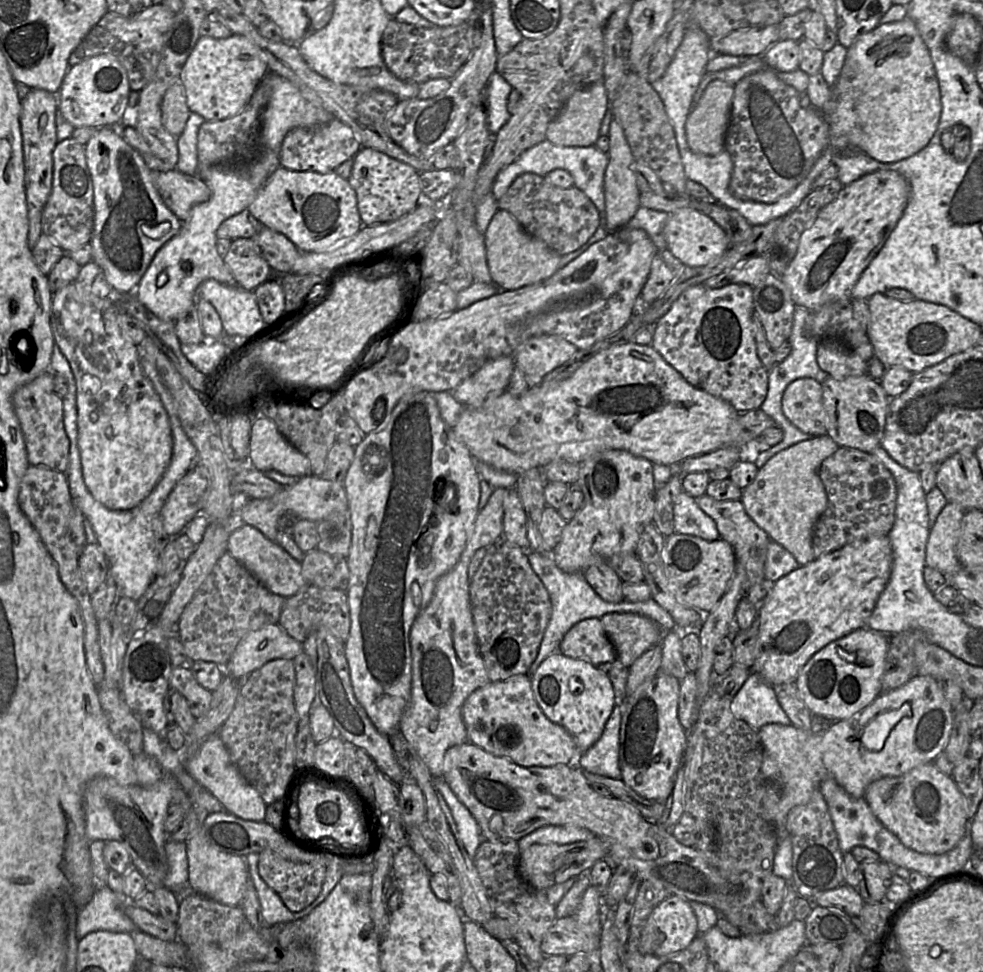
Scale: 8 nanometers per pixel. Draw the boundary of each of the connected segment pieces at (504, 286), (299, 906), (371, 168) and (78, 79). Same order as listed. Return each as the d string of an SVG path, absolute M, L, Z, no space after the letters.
M498 209L484 234L487 264L495 284L501 290L517 290L551 277L560 269L561 255L527 233L507 211Z
M270 850L258 853L257 868L260 877L292 912L303 910L317 898L327 872L326 864L294 863Z
M361 148L353 160L348 182L356 193L363 226L372 227L393 222L417 207L422 190L420 173L414 168L372 148Z
M99 54L68 68L58 94L58 111L74 128L110 127L122 121L130 87L125 68L111 54Z

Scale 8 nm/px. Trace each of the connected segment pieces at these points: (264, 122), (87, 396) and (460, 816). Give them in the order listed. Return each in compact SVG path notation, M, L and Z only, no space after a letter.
M275 73L270 74L270 87L272 93L261 115L260 143L256 157L245 163L214 166L206 172L206 178L202 180L211 191L210 199L193 207L189 218L182 222L180 231L156 252L135 288L134 293L137 299L161 320L176 321L178 318L181 318L195 304L195 295L199 285L208 279L216 280L228 286L237 286L234 276L216 250L216 231L218 227L229 217L246 210L254 201L258 191L265 184L269 176L277 168L281 167L279 164L280 150L282 142L290 130L294 128L315 128L327 124L334 119L331 113L314 106L287 79Z
M70 283L52 293L50 326L55 344L67 359L76 384L76 406L77 406L77 439L81 459L82 476L84 483L95 500L106 508L112 510L127 510L138 505L154 489L164 472L168 468L173 451L173 437L169 417L156 393L151 381L144 374L139 362L139 349L131 341L125 338L117 323L117 306L112 299L99 298L81 288L76 288Z
M435 778L435 787L442 795L451 812L459 837L467 853L474 859L478 847L483 841L477 821L457 798L444 778Z

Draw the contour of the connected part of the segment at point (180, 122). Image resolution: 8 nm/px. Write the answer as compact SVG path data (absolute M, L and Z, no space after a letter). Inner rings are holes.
M181 82L171 85L165 92L161 105L161 121L165 129L174 137L179 137L185 129L191 114Z

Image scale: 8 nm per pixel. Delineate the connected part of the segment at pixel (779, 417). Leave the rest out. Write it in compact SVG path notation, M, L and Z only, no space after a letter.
M795 306L792 330L788 339L788 342L791 346L791 352L783 361L775 364L768 373L767 395L759 409L773 419L775 422L775 427L782 430L783 438L779 443L770 447L769 449L759 453L754 453L751 457L747 457L748 460L753 462L758 468L761 468L771 457L781 450L784 450L798 442L812 438L812 436L801 432L798 428L792 425L784 416L781 407L782 395L786 387L792 381L799 378L812 378L819 383L822 383L828 377L828 375L823 370L821 370L816 361L816 351L819 341L814 338L804 336L804 328L810 313L811 312L805 307Z

